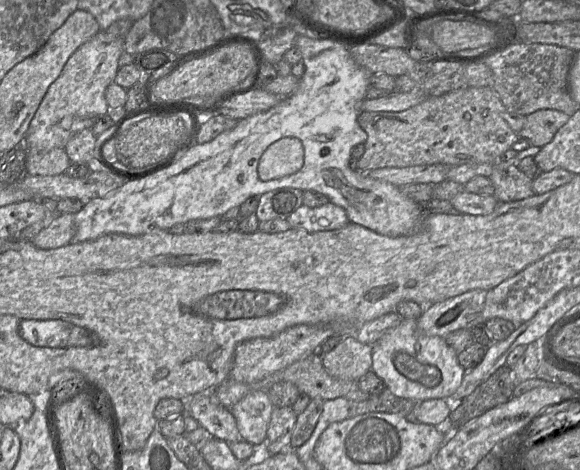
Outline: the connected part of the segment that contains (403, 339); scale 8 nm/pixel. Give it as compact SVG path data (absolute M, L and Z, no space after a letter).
M402 318L398 326L390 328L372 345L372 368L391 393L416 403L429 399L447 399L462 383L465 369L457 360L457 352L440 336L429 336L418 330L418 319Z

